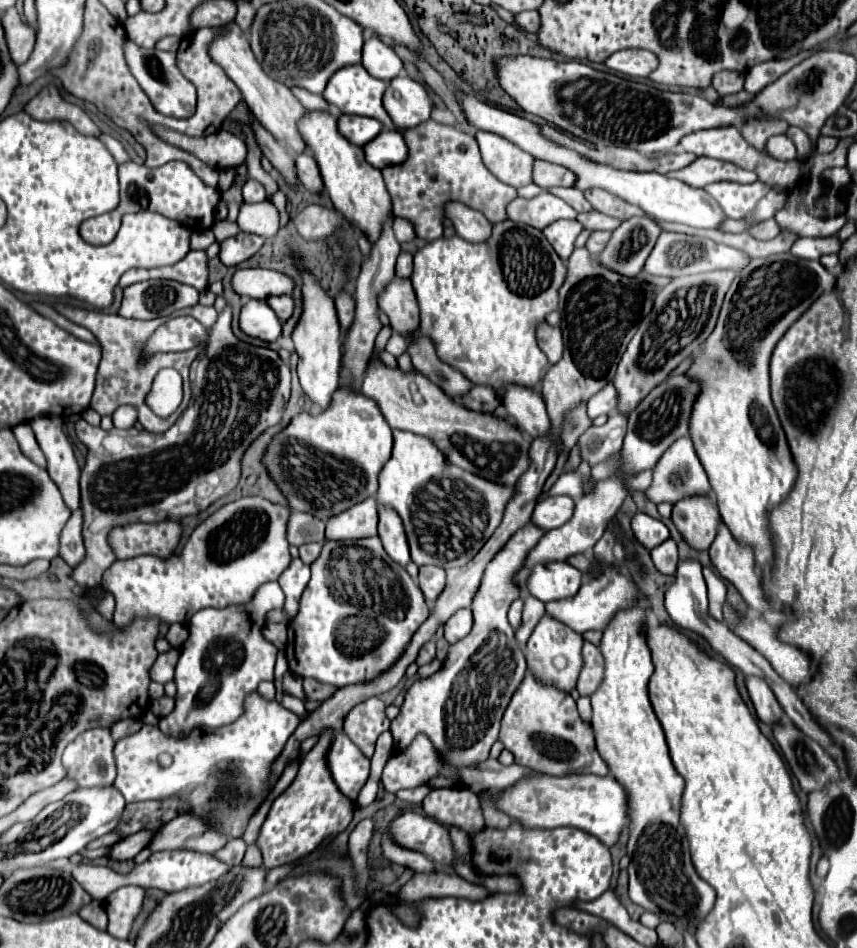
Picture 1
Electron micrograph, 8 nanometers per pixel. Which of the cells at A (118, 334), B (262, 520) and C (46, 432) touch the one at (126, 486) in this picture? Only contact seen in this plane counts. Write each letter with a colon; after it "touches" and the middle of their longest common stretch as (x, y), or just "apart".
A: touches (181, 413)
B: touches (104, 572)
C: touches (79, 488)

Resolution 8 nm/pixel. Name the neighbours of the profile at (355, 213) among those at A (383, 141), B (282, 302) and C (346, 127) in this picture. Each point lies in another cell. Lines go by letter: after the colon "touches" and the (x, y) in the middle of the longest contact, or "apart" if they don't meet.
A: touches (367, 161)
B: apart
C: touches (344, 136)

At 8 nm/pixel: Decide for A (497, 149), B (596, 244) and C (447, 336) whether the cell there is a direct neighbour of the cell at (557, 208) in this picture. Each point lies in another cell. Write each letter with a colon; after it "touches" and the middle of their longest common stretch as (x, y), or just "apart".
A: touches (531, 197)
B: apart
C: touches (525, 223)

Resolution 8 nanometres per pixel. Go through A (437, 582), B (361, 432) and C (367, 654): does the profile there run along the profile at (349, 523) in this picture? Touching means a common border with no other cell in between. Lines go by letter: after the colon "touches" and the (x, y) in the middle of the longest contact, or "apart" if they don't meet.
A: apart
B: touches (350, 507)
C: touches (351, 539)

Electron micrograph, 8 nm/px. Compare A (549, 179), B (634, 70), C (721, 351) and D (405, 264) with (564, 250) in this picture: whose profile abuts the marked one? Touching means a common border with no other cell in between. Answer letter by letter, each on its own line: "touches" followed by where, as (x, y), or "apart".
A: apart
B: apart
C: apart
D: apart

